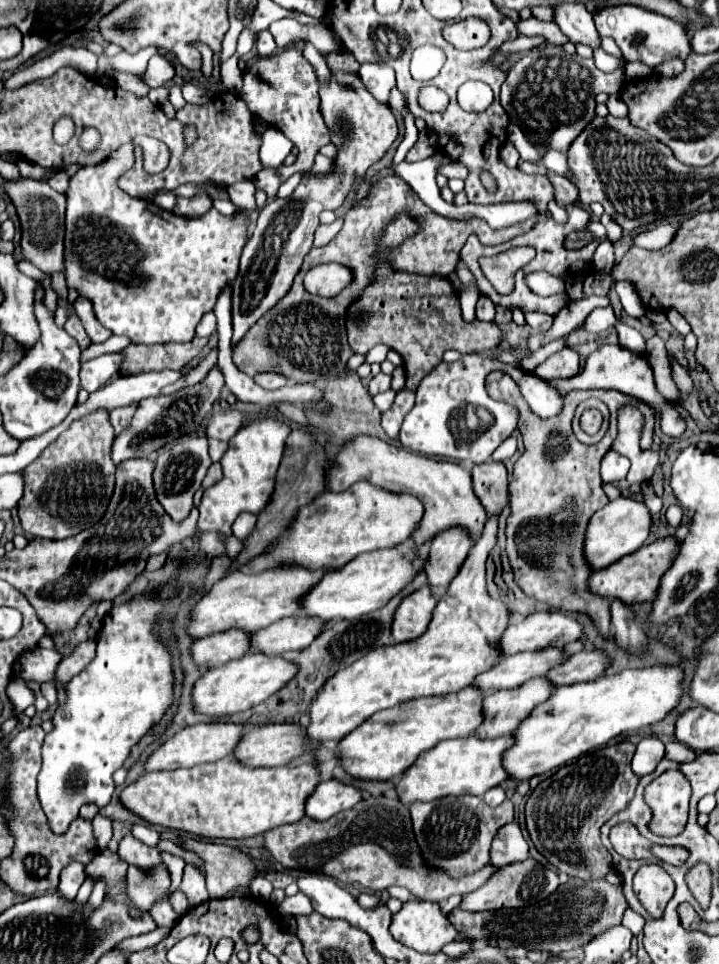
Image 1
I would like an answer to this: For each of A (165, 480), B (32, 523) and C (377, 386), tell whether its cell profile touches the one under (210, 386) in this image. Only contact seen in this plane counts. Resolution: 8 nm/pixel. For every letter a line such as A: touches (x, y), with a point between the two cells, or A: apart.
A: touches (173, 441)
B: touches (111, 452)
C: apart

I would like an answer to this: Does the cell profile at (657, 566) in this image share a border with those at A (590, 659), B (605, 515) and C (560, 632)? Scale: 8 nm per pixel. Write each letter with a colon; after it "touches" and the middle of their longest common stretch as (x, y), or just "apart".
A: apart
B: touches (617, 560)
C: apart

